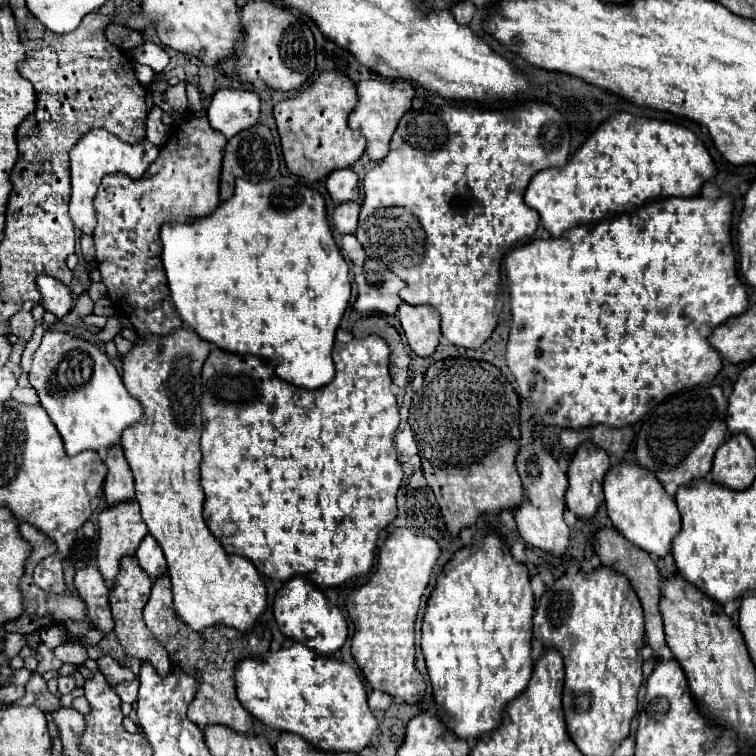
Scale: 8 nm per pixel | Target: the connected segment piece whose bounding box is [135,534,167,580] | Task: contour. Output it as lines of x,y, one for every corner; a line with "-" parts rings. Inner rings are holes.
145,536
145,540
141,542
141,546
137,548
137,560
139,560
139,566
155,580
159,576
163,576
167,572
165,568
165,558
163,558
163,552
161,548
157,548
153,536

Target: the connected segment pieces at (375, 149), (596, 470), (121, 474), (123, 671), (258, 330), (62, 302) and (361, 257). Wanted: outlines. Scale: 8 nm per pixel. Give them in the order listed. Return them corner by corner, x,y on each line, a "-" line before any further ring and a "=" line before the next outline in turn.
361,80
357,84
357,96
359,96
359,102
357,102
355,110
349,114
349,128
359,130
365,136
365,140
367,140
365,154
371,160
379,162
387,156
389,140
391,140
399,120
403,118
403,114
411,108
415,90
405,80
=
583,442
567,470
567,510
577,518
589,520
603,504
603,478
609,470
609,456
593,442
=
113,446
107,450
105,464
107,464
107,478
105,478
103,492
105,492
107,506
135,500
133,474
131,474
129,464
121,452
121,446
=
103,654
101,658
97,658
97,664
99,664
99,670
105,674
105,678
107,678
109,684
117,684
117,682
123,682
123,680
135,678
135,674
131,670
127,670
127,668
121,668
111,658
111,654
=
279,176
269,182
261,182
261,184
251,184
251,182
239,178
235,184
235,194
227,202
219,204
219,208
211,216
193,220
189,224
179,224
179,222
163,224
161,226
161,242
163,242
161,258
163,258
163,266
165,266
165,274
167,274
171,300
175,304
177,316
181,318
183,326
193,330
205,342
215,344
217,348
225,348
227,352
237,352
239,356
259,356
265,360
275,360
277,362
277,376
287,380
293,386
317,390
317,388
327,386
333,380
335,368
333,368
333,360
331,360
331,348
335,342
335,332
339,328
339,322
341,322
341,318
347,310
347,304
349,304
351,282
349,282
349,264
339,254
339,248
333,240
331,228
327,224
325,200
319,192
307,188
295,176
=
39,276
37,288
41,292
41,304
47,312
55,314
57,320
61,320
65,314
69,314
69,310
73,306
69,286
61,284
59,280
55,280
51,276
=
345,234
343,236
343,240
341,240
341,254
345,256
345,258
349,258
355,266
363,266
363,262
365,262
365,250
361,248
361,244
357,242
357,238
355,236
351,236
351,234

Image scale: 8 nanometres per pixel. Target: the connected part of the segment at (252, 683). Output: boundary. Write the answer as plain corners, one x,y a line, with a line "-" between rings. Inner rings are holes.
293,644
291,648
281,648
279,652
267,652
263,658
245,658
235,670
237,698
263,724
277,728
281,732
299,734
303,740
313,744
323,752
361,752
379,738
379,722
367,706
367,694
357,672
329,656
321,656
307,648
305,644

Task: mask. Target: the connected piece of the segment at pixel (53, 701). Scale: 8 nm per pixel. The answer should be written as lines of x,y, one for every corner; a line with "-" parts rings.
39,672
31,674
29,682
25,684
25,696
19,700
19,704
35,704
45,712
53,712
57,706
61,706
59,698
47,690
47,682

